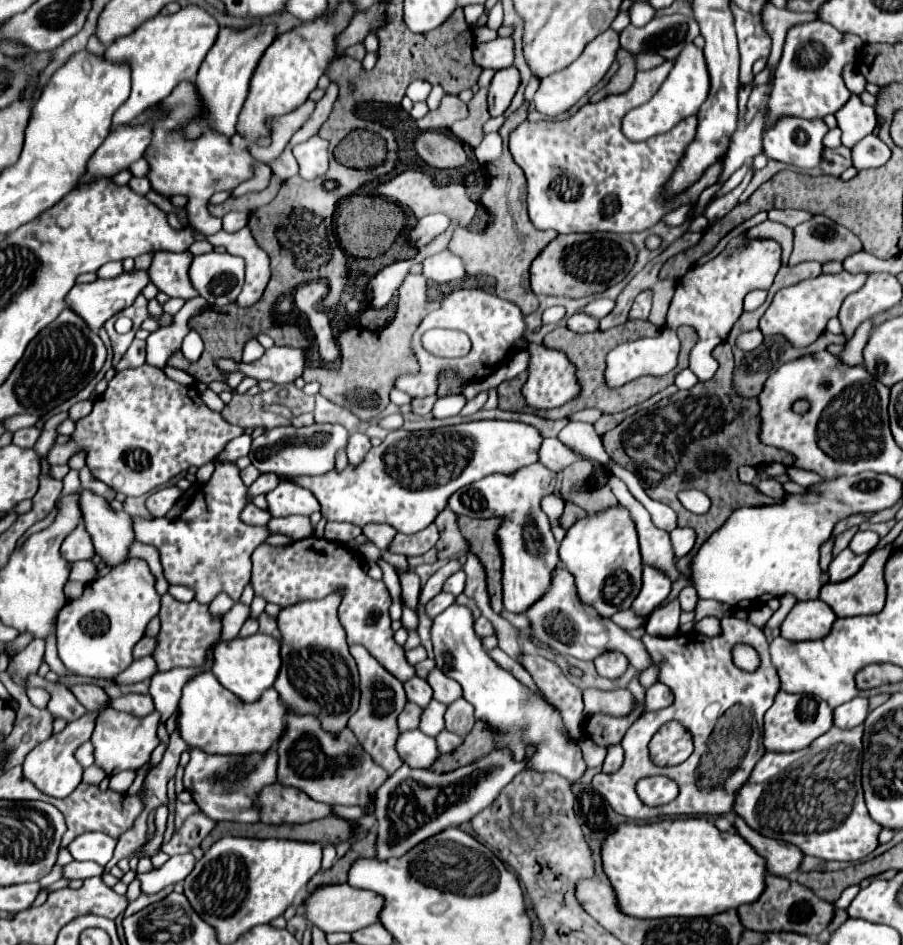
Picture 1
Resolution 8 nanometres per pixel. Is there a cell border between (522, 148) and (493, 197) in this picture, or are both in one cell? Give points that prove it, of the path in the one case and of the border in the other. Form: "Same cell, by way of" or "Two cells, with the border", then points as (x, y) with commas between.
Two cells, with the border (530, 118), (521, 123), (514, 131), (511, 131), (508, 148), (515, 163), (525, 174), (527, 180), (528, 214), (531, 223), (538, 229)

